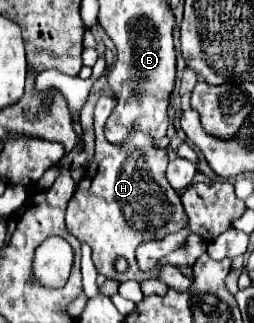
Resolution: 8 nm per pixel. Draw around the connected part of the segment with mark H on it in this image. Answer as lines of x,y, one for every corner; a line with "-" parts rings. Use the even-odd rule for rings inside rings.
100,97
96,103
96,157
94,163
84,171
84,179
68,203
66,227
72,235
92,247
94,265
108,279
134,279
142,283
146,279
158,279
158,271
140,271
136,263
136,249
146,241
162,239
174,231
184,229
186,213
182,209
180,195
170,187
166,179
166,151
154,149
154,141
138,131
118,145
106,141
104,125
114,105
114,97
-
116,257
126,257
130,263
130,269
124,275
114,271

